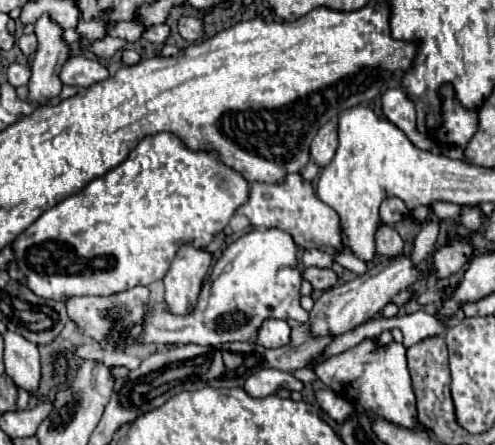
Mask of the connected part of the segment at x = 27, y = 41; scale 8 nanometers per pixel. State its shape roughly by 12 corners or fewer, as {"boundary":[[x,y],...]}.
{"boundary":[[24,34],[18,40],[26,56],[36,52],[38,40],[34,34]]}

